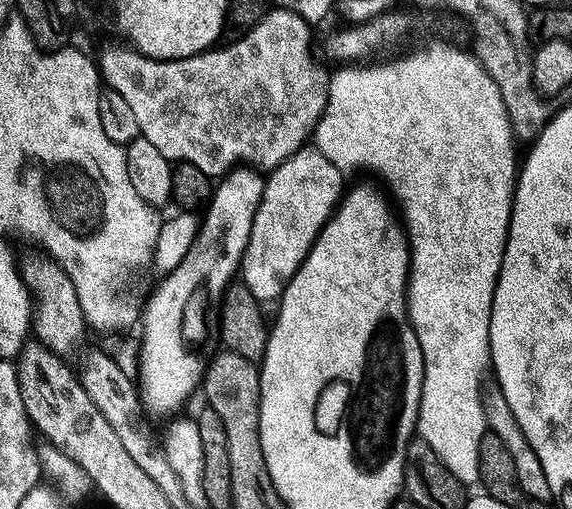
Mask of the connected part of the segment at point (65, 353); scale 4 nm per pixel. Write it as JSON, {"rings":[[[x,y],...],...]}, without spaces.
{"rings":[[[43,254],[22,261],[21,271],[33,301],[33,332],[37,340],[62,358],[70,358],[75,351],[78,353],[84,347],[83,331],[88,331],[89,325],[83,318],[81,302],[69,274],[65,274],[65,270],[56,260]]]}

